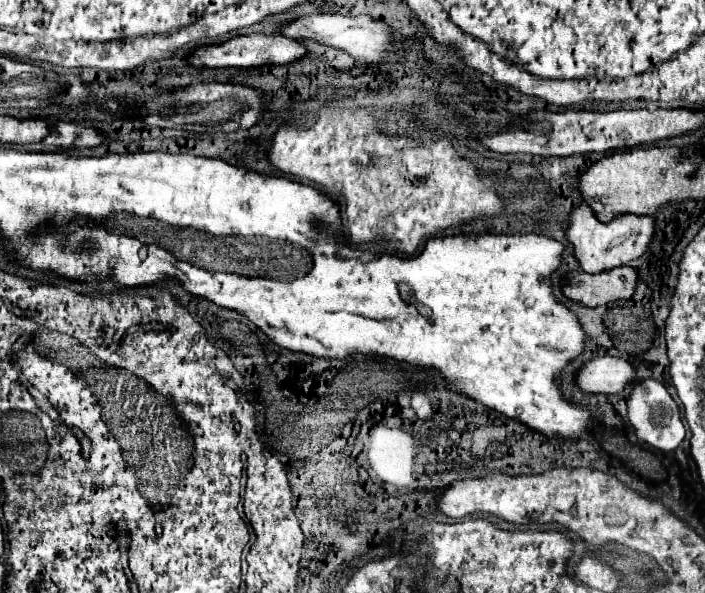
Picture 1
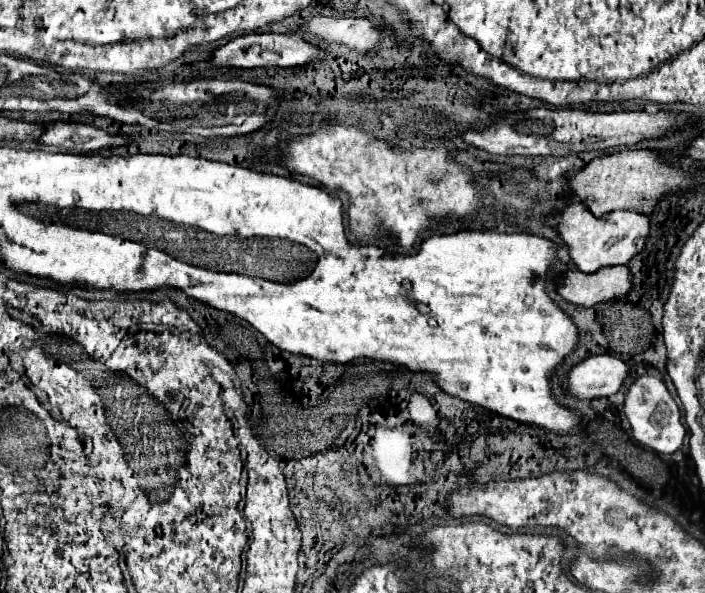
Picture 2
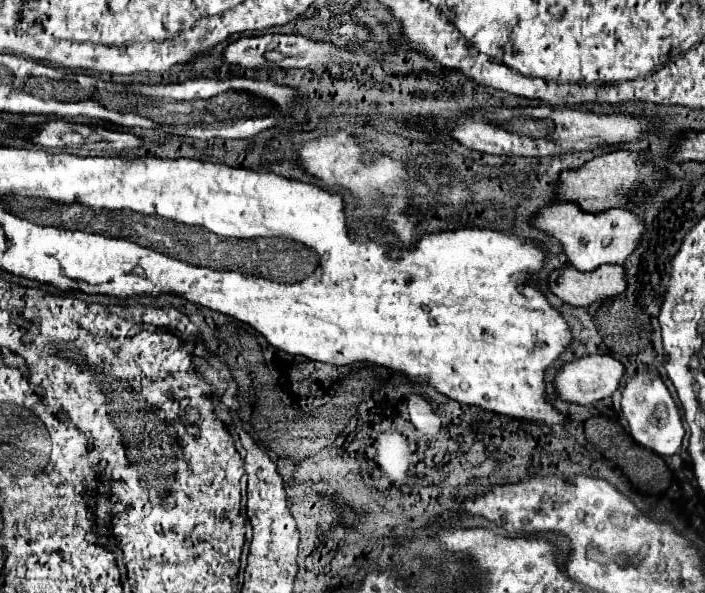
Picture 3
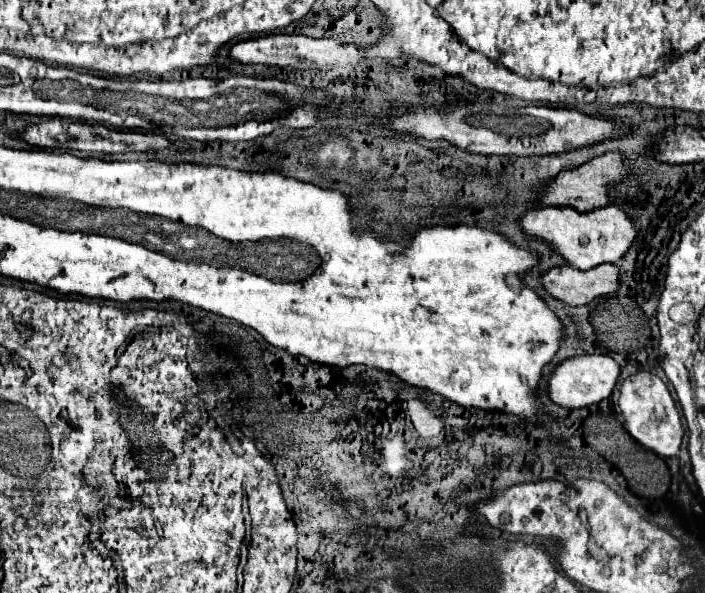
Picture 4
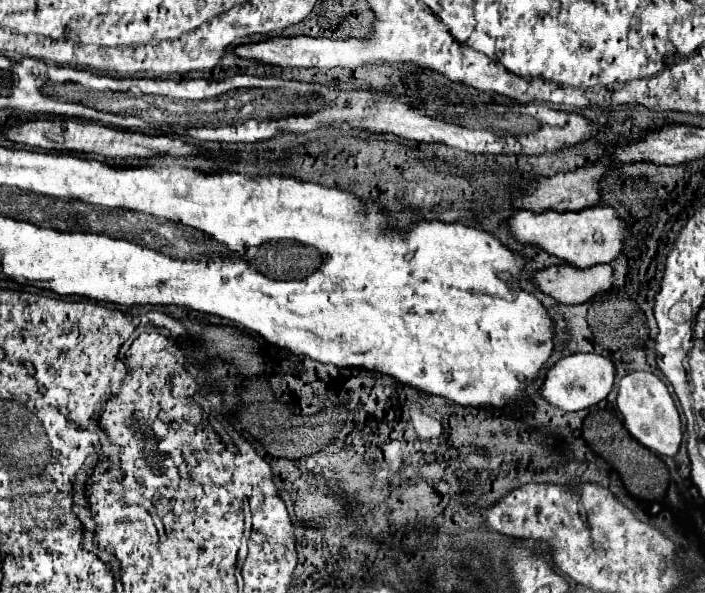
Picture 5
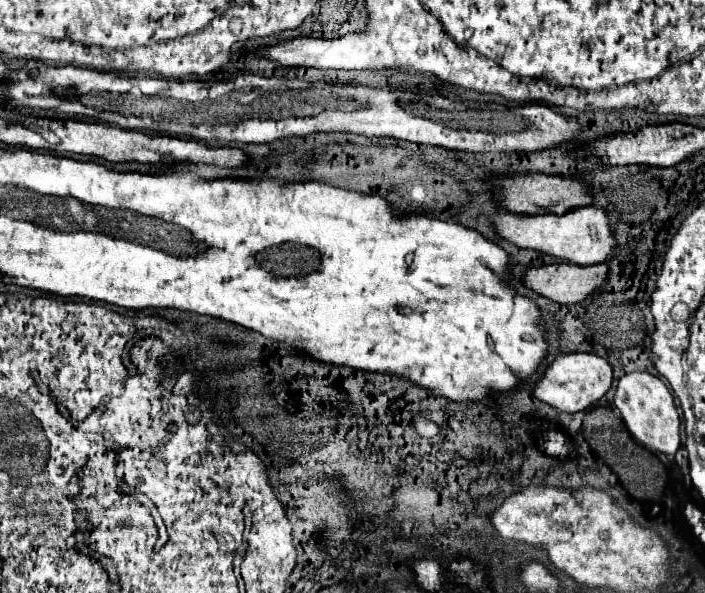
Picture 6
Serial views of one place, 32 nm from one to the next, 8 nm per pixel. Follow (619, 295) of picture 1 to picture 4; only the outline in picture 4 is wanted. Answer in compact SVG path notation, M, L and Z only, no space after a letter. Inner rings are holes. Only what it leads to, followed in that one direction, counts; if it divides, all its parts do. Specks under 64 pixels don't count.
M566 264L548 270L542 276L542 286L564 304L584 306L598 296L618 290L618 268L614 264L600 264L590 270L578 270Z

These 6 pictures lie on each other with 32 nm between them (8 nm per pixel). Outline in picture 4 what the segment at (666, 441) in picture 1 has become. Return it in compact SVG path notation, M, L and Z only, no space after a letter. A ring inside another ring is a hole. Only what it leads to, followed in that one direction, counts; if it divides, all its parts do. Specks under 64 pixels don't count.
M636 372L622 380L620 388L620 400L618 406L624 414L628 432L646 448L654 450L660 456L676 456L680 450L680 442L684 436L680 414L676 410L676 404L666 388L666 384L650 372Z

